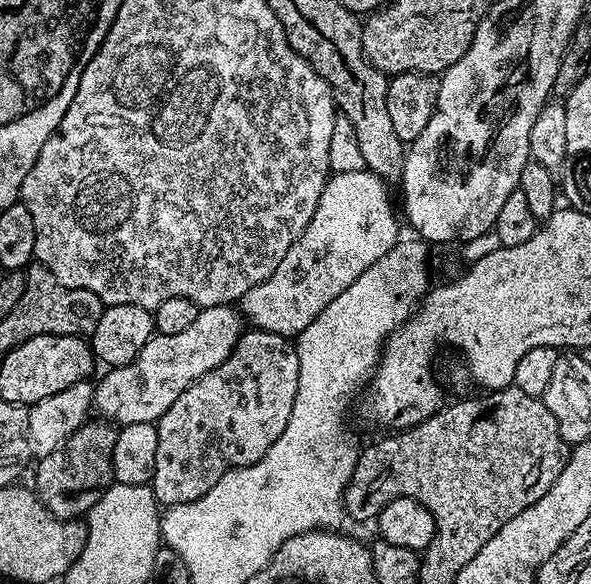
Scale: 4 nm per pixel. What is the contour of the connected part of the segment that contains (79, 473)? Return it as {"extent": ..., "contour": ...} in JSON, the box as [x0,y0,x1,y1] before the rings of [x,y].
{"extent":[35,420,118,520],"contour":[[[105,420],[86,421],[80,426],[69,439],[55,452],[44,455],[37,466],[37,486],[35,493],[41,502],[56,518],[77,520],[88,515],[89,509],[99,501],[108,486],[114,485],[113,477],[113,453],[115,452],[115,440],[117,439],[118,427]]]}

